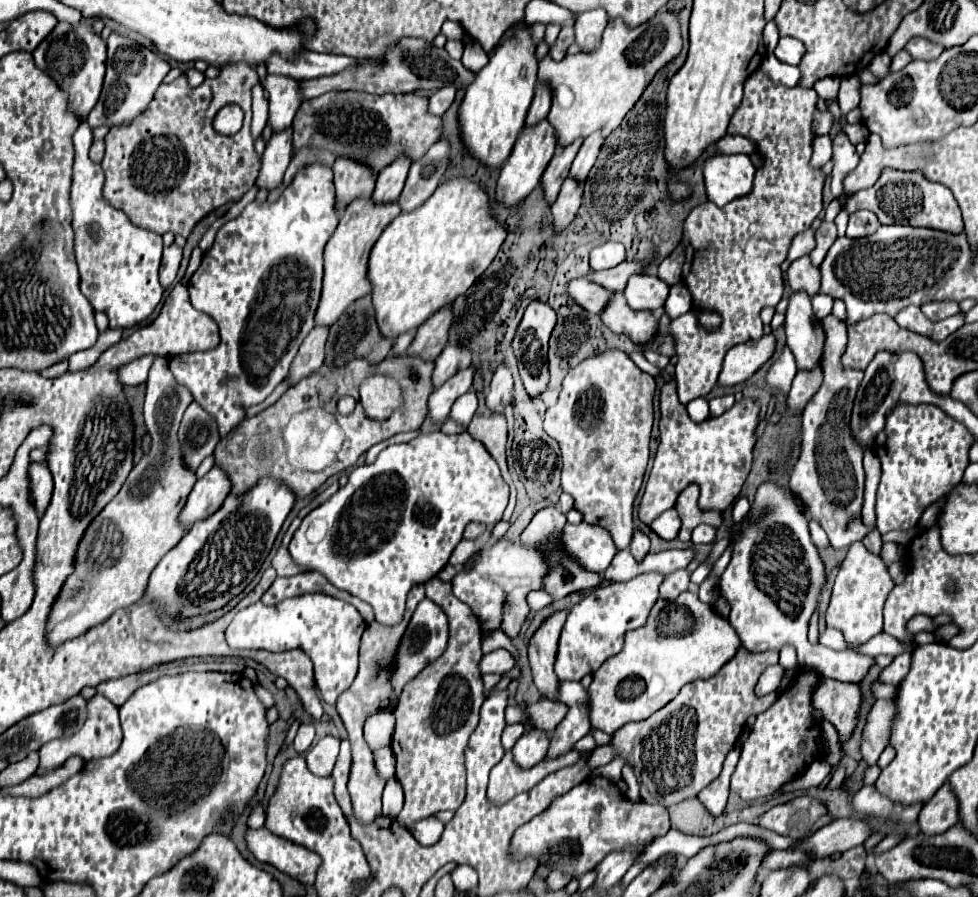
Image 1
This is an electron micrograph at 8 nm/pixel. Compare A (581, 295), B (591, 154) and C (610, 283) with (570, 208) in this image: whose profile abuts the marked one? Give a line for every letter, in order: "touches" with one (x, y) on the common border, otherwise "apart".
A: apart
B: touches (576, 178)
C: apart

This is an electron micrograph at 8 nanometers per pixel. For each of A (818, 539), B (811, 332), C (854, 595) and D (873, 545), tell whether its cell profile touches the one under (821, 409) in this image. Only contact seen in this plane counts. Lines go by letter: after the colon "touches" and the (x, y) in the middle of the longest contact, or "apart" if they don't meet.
A: touches (826, 535)
B: touches (824, 341)
C: touches (853, 543)
D: touches (867, 533)

